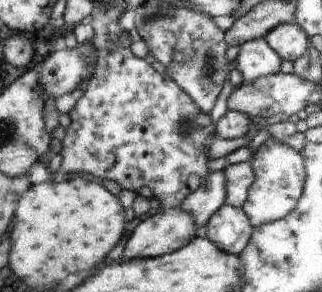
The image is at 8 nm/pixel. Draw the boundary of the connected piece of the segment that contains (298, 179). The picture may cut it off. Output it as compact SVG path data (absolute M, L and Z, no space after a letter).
M267 139L250 159L254 183L248 189L246 203L240 207L252 227L264 226L285 218L301 199L305 189L305 157L287 144Z

